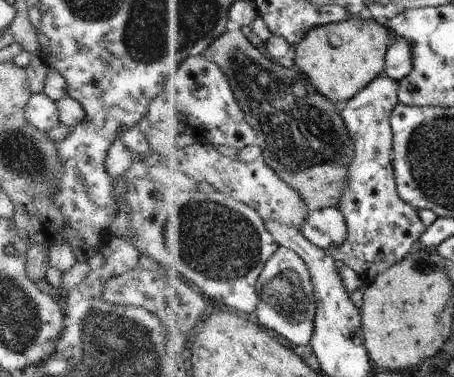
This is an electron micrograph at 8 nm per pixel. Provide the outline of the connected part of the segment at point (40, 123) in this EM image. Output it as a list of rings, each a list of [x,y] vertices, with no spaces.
[[[43,92],[30,97],[24,109],[24,116],[30,124],[46,133],[60,124],[57,102]]]

